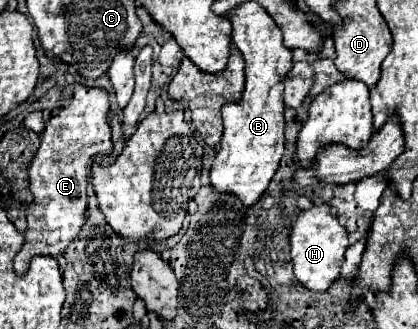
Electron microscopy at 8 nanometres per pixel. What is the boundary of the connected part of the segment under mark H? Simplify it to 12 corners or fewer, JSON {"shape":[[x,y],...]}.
{"shape":[[328,204],[292,224],[296,278],[326,292],[340,278],[348,232]]}

